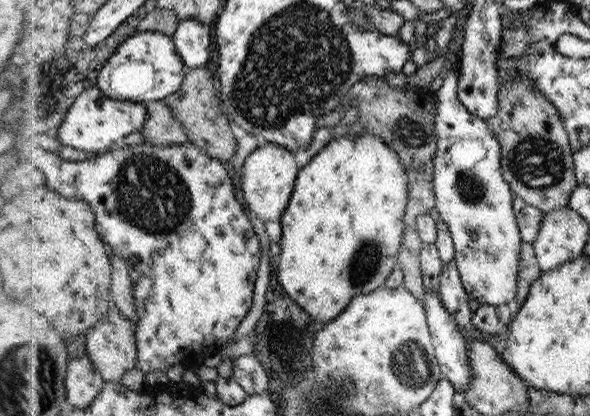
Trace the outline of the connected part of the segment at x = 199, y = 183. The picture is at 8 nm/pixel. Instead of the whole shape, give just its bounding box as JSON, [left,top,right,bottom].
[18,143,261,372]

